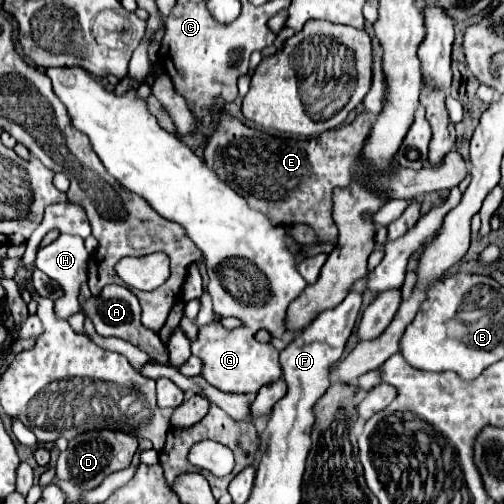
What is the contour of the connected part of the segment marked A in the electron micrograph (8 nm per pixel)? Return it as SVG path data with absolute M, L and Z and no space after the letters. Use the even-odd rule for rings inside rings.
M105 286L103 292L99 296L91 296L85 304L83 304L83 312L87 312L87 316L93 320L95 324L95 330L101 334L101 336L117 336L117 338L123 338L127 342L131 342L133 346L137 346L139 350L143 350L149 360L157 362L157 364L169 364L169 352L167 352L167 346L161 342L161 338L143 328L141 324L141 306L139 306L139 300L137 296L127 288L127 286Z

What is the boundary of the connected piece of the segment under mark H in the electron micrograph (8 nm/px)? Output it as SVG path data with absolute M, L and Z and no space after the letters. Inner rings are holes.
M59 234L57 240L53 240L49 246L45 246L37 252L37 260L35 260L37 268L43 270L50 279L63 288L63 296L55 304L55 312L63 320L67 320L75 310L79 310L77 296L79 296L81 284L87 282L87 262L89 262L89 252L83 244L83 238L71 236L71 234Z

